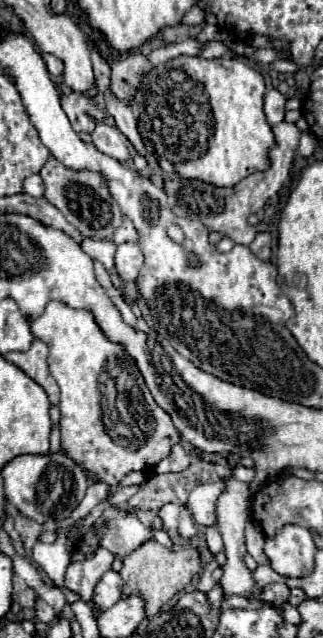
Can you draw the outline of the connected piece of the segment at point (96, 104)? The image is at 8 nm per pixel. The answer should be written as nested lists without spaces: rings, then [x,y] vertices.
[[[77,92],[63,94],[61,106],[75,132],[93,132],[95,122],[91,122],[89,116],[95,116],[97,120],[113,126],[113,118],[105,108],[101,92],[97,92],[95,96],[85,96],[85,94],[77,94]]]

